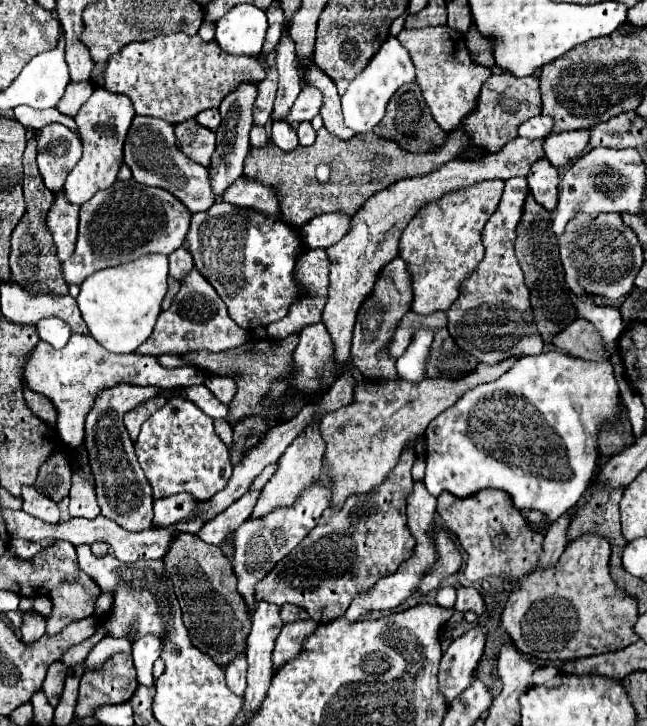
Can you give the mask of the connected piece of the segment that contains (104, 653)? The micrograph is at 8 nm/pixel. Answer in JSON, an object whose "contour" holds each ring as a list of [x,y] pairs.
{"contour":[[[105,636],[87,656],[85,660],[85,668],[99,668],[109,656],[117,654],[117,652],[131,652],[131,642],[125,638],[111,638]]]}

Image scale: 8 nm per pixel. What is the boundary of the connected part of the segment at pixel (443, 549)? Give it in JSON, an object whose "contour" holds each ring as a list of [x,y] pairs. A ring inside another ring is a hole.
{"contour":[[[435,524],[435,552],[437,562],[429,572],[423,574],[423,580],[417,586],[419,594],[429,594],[431,590],[437,590],[445,578],[449,578],[461,568],[461,554],[457,546],[439,524]]]}

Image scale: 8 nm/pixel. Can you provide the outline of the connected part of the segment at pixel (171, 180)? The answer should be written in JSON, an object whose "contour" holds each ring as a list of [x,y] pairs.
{"contour":[[[135,116],[131,128],[127,132],[127,140],[123,146],[123,162],[129,166],[133,180],[145,186],[155,186],[171,192],[177,200],[181,200],[191,214],[209,210],[217,200],[213,200],[213,190],[209,188],[209,174],[205,166],[189,160],[175,146],[175,126],[151,116]]]}

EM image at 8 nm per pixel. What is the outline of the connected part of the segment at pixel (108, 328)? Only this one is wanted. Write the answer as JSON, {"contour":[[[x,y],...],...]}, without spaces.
{"contour":[[[149,254],[141,256],[135,262],[105,268],[85,278],[77,296],[77,304],[89,328],[89,334],[109,352],[135,352],[153,332],[153,326],[161,312],[161,300],[167,292],[167,276],[167,256]]]}

